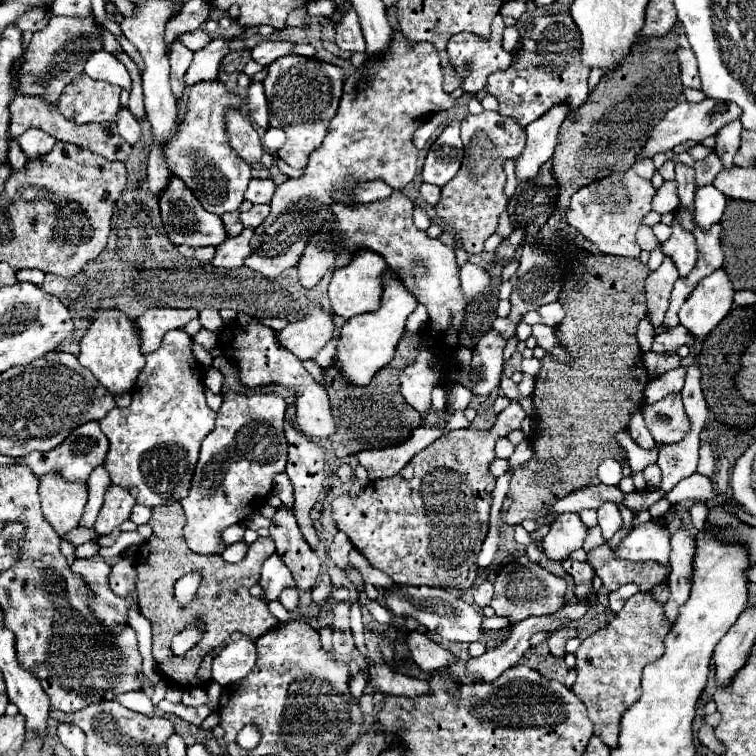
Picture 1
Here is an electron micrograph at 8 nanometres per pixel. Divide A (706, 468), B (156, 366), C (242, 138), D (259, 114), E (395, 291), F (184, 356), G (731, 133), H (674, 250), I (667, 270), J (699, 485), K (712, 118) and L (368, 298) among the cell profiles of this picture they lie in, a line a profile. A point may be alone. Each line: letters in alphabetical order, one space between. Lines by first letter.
A
B F
C
D
E
G
H
I
J
K
L

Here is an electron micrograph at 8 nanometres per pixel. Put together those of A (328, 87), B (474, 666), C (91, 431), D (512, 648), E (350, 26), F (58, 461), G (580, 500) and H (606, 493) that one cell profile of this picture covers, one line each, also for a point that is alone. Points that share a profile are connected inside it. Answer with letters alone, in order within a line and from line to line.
A
B D
C F
E
G H

